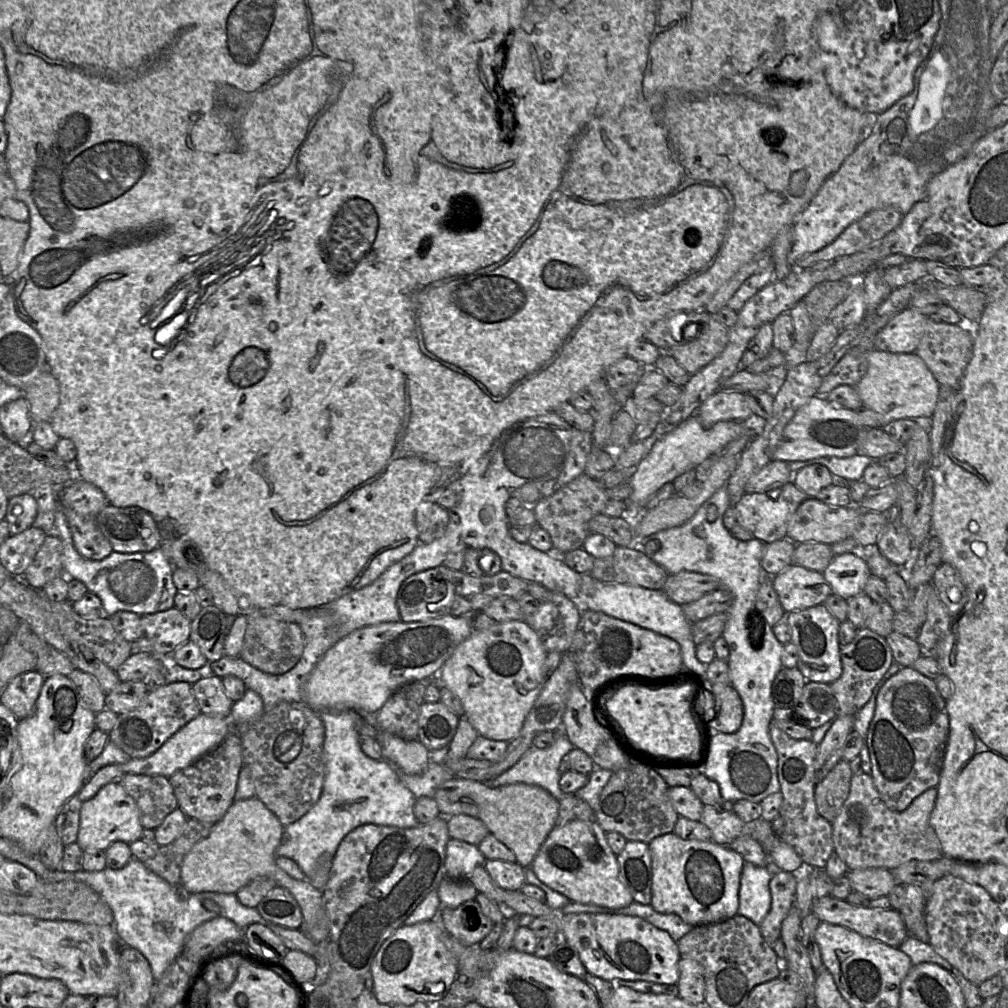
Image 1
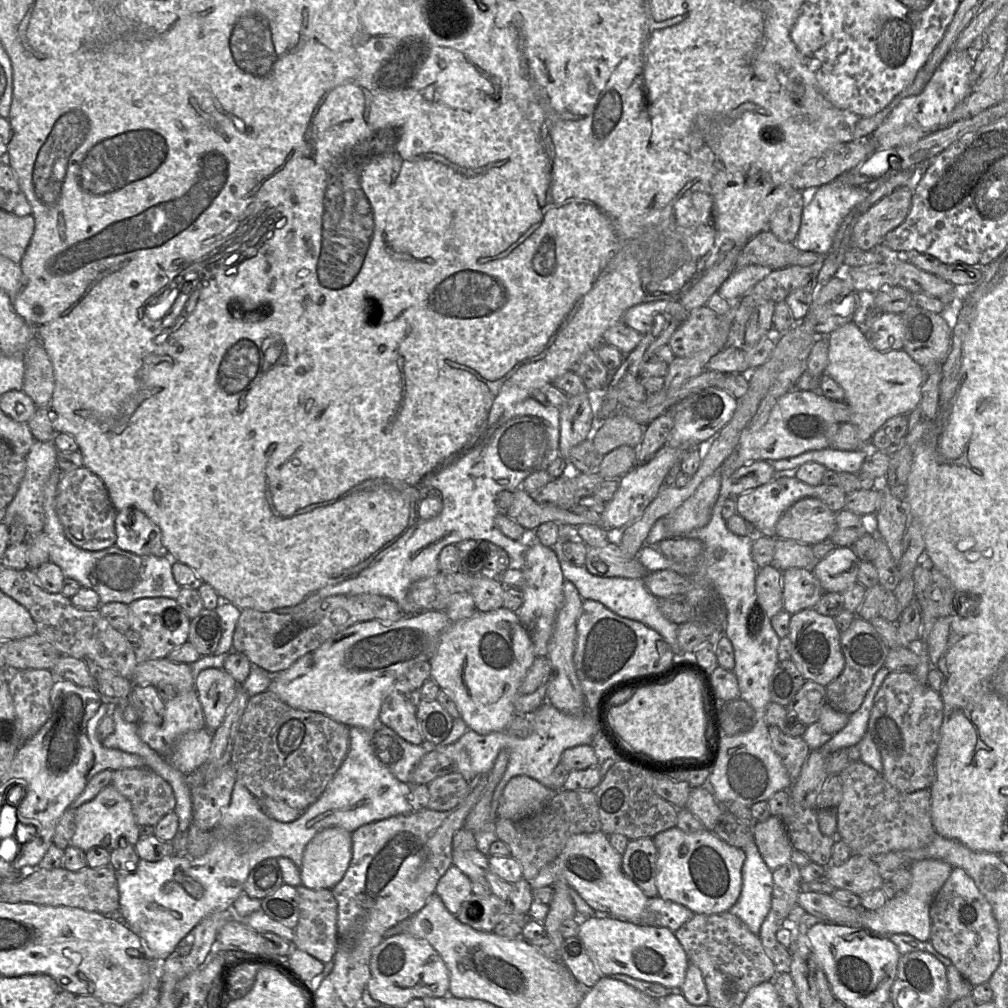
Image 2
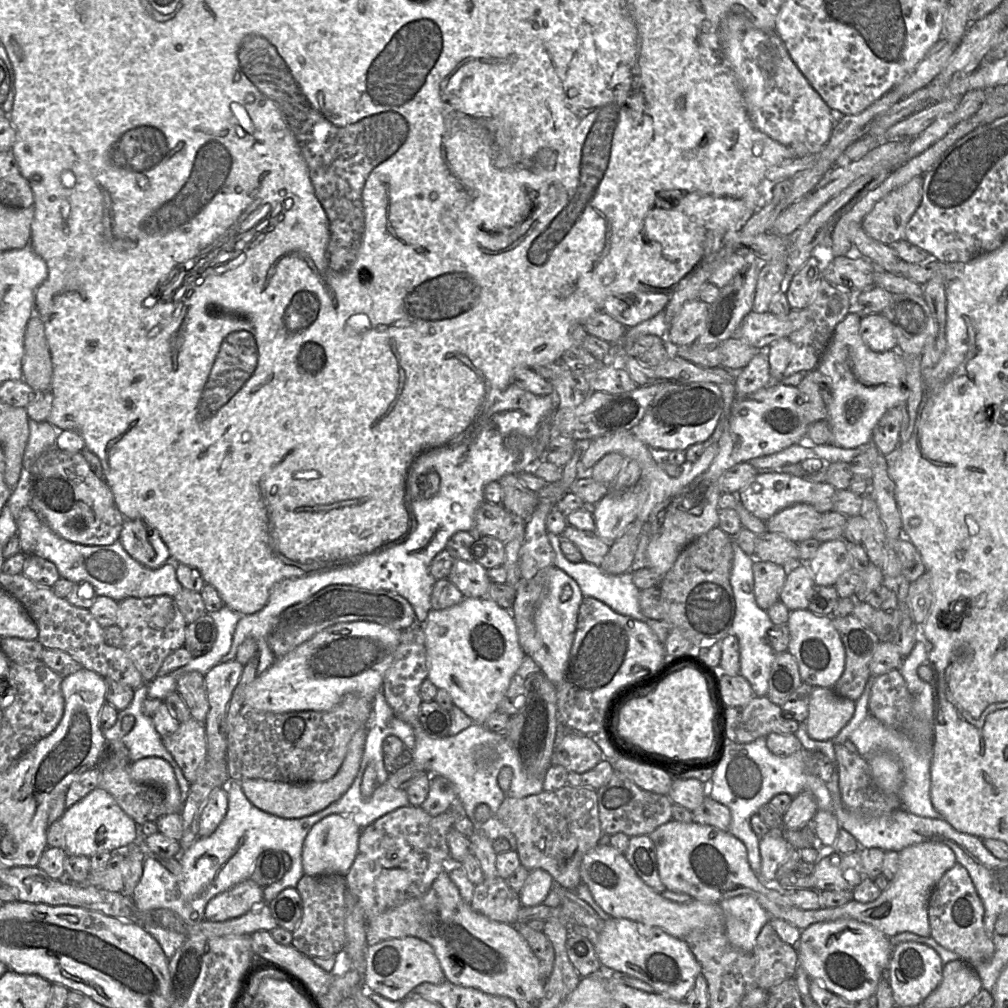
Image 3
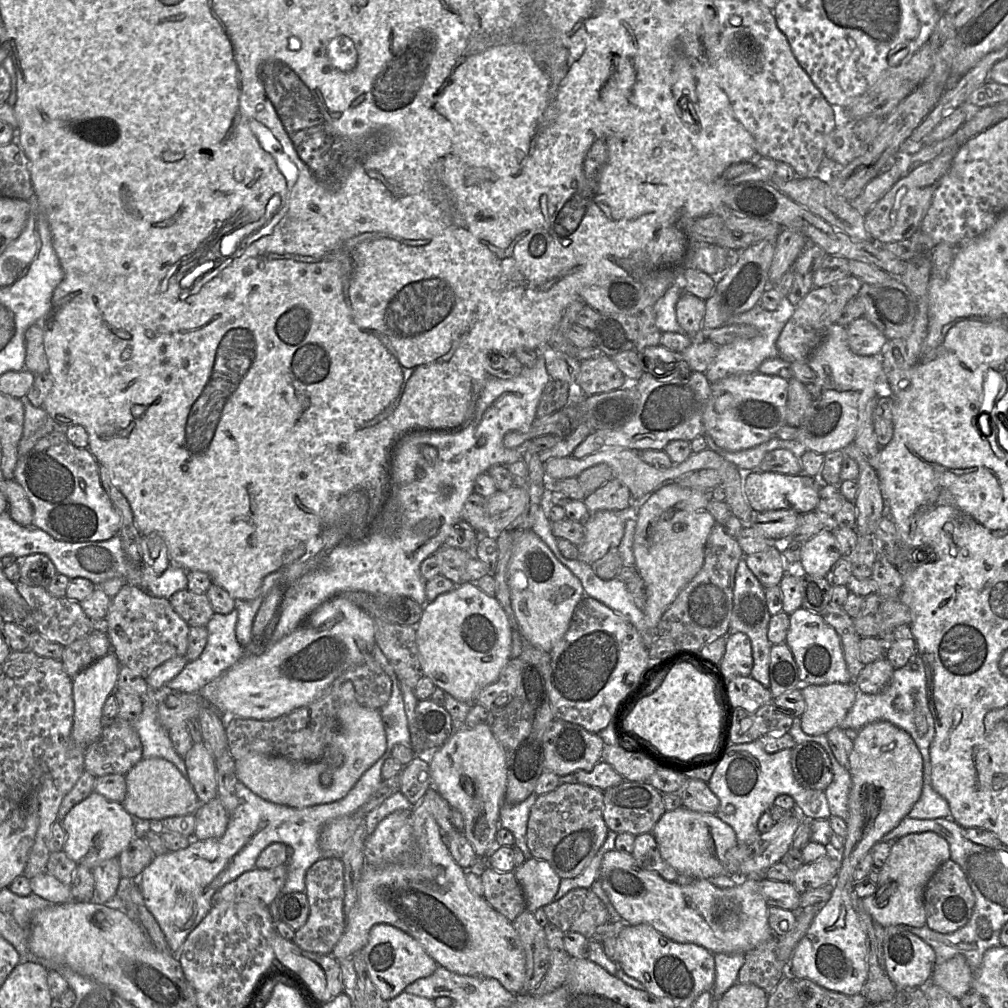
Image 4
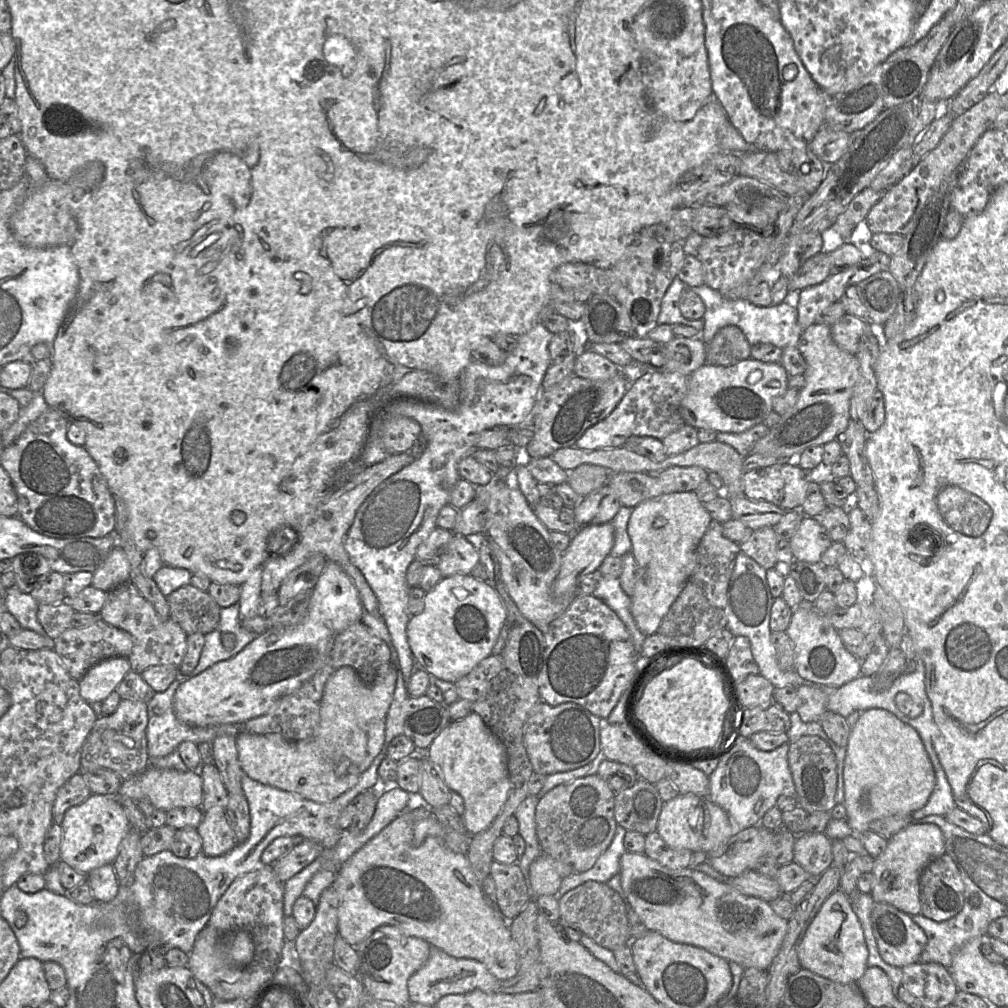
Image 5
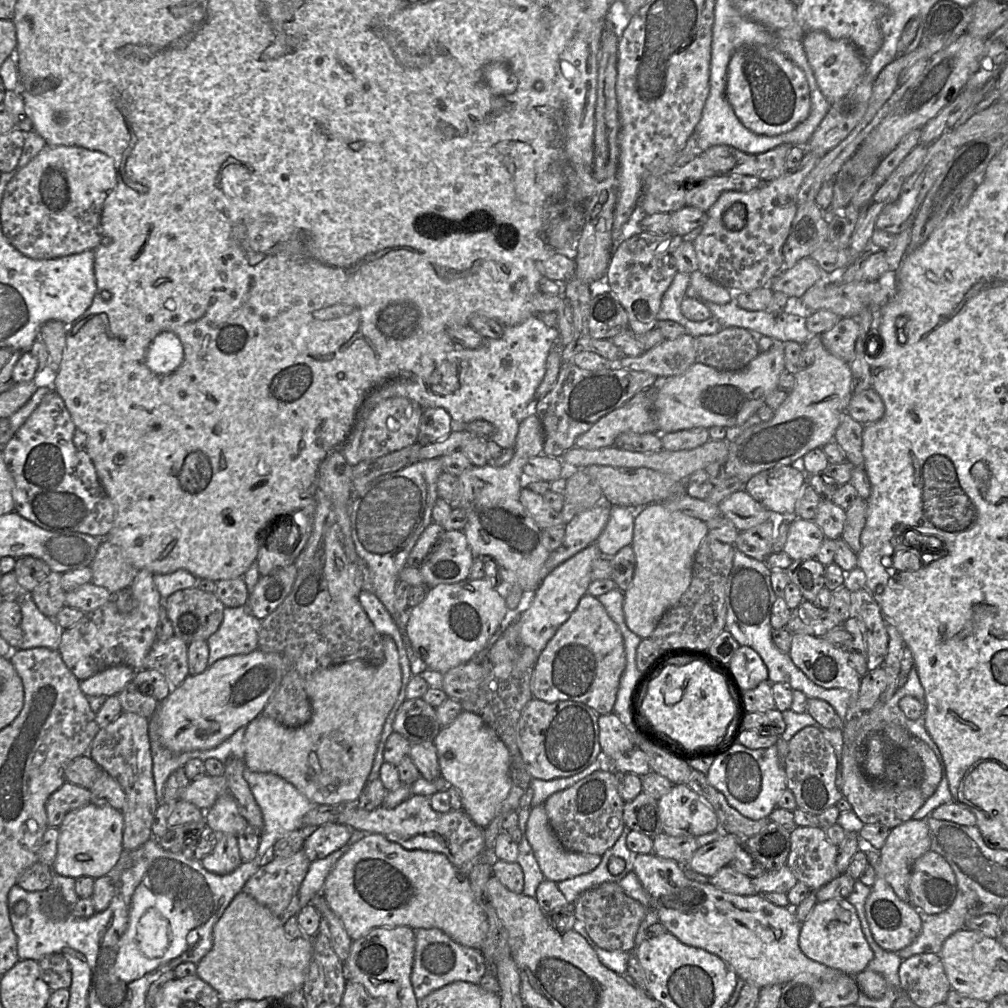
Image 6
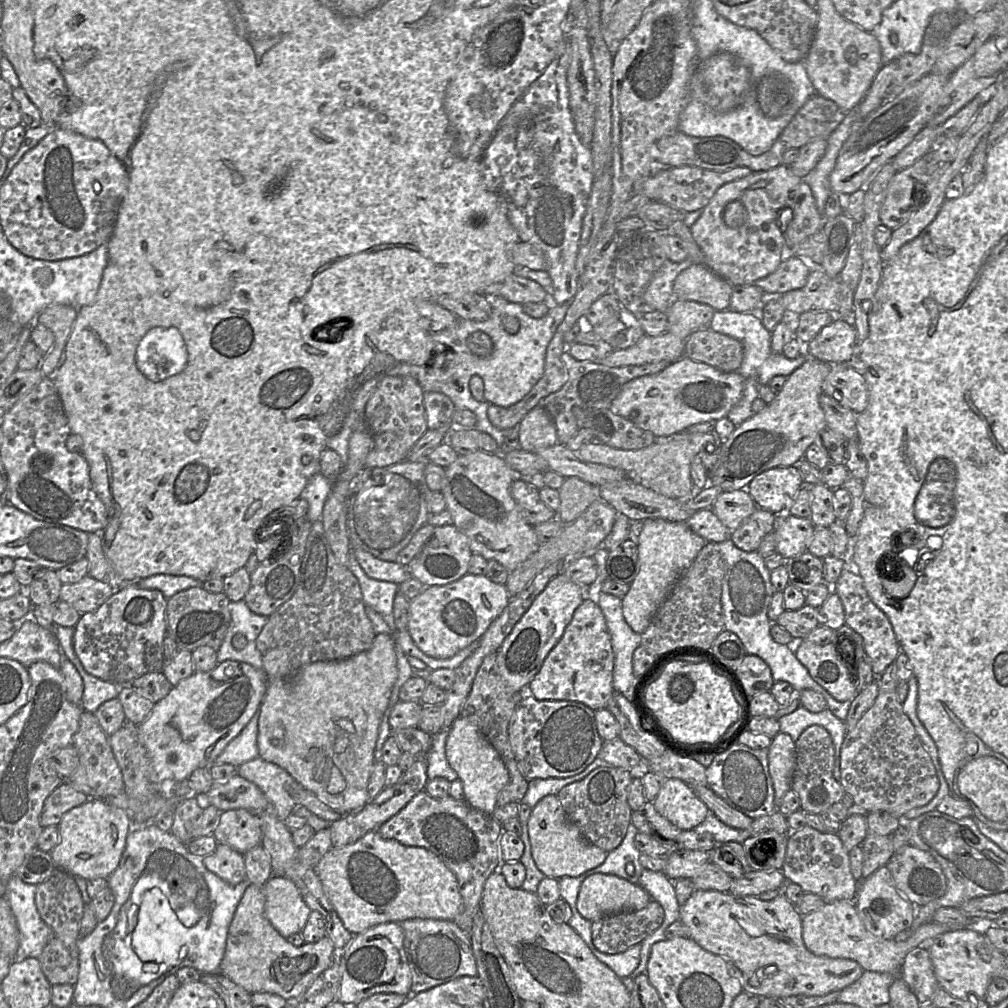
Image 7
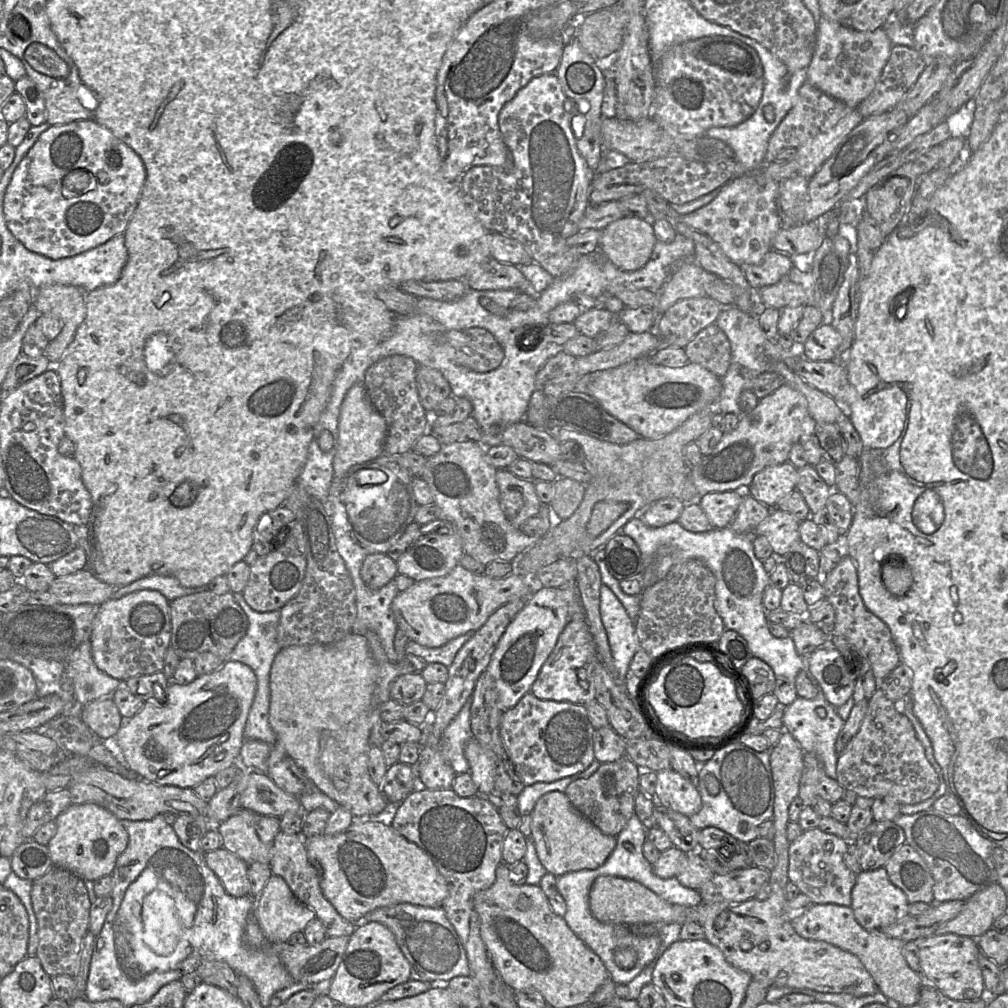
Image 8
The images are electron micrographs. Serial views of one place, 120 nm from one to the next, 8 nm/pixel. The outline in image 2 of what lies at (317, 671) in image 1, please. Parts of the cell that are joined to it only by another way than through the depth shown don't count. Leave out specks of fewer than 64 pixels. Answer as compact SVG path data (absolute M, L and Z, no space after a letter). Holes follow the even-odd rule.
M436 610L423 611L415 615L407 615L393 623L385 623L380 620L369 620L356 623L337 633L314 651L300 657L286 670L277 672L278 677L270 682L268 690L276 694L284 703L292 708L322 713L332 718L333 720L343 723L349 727L359 727L365 729L372 736L373 732L377 729L379 724L380 706L385 695L394 686L394 684L400 680L415 664L431 660L435 654L441 635L451 624L452 622L443 612Z

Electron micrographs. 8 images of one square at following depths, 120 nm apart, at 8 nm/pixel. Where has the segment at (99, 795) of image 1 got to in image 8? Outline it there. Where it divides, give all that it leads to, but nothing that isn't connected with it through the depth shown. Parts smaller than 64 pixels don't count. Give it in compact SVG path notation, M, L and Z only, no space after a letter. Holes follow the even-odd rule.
M95 803L71 804L61 812L55 820L57 831L47 847L53 865L75 874L82 880L95 881L103 876L111 875L118 856L125 850L128 833L121 821L110 811Z

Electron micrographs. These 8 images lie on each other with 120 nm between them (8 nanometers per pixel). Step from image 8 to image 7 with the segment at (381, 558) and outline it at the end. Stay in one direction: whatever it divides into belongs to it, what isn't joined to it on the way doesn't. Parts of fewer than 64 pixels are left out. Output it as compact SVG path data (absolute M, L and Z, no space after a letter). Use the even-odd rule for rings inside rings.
M359 548L352 549L365 574L373 579L401 584L412 575L407 566L380 560Z

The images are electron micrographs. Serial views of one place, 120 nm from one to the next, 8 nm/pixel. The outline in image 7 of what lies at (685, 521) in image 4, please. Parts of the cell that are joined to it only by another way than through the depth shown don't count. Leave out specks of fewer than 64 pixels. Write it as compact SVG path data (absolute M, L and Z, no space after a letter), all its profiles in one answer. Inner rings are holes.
M651 518L643 520L637 542L638 573L628 593L622 598L623 616L634 632L639 635L645 632L679 576L689 568L707 542L693 532L686 522Z

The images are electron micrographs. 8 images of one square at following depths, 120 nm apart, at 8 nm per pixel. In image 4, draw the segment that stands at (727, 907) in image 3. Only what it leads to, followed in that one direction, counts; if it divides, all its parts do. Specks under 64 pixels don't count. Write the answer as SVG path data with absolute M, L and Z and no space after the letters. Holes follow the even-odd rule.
M744 953L714 954L716 978L712 988L712 999L720 999L735 983L745 963Z

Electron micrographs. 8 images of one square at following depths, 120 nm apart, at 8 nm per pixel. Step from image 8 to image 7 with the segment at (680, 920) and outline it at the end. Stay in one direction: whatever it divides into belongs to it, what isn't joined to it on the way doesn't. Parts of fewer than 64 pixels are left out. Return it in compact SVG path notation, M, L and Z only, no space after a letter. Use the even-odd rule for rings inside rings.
M595 873L582 882L576 906L583 918L593 922L609 915L641 910L651 900L638 884L613 874Z

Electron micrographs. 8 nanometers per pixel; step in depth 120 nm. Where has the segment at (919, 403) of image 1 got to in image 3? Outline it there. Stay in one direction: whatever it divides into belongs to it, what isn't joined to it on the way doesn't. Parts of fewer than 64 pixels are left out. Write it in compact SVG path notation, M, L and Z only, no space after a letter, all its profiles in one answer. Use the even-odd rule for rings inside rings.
M849 313L837 324L831 340L816 369L832 381L833 400L827 407L827 418L832 433L833 444L842 448L863 448L872 439L872 432L882 415L892 407L899 407L909 396L906 385L906 368L902 354L898 350L886 352L872 351L862 340L859 328L861 318Z

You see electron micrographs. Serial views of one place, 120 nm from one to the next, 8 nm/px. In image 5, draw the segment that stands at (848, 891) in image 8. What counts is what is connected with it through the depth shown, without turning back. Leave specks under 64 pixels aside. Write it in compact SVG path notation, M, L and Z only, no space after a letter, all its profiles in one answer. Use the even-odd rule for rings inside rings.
M802 833L794 843L793 861L800 865L811 879L820 877L833 860L831 839L825 833Z

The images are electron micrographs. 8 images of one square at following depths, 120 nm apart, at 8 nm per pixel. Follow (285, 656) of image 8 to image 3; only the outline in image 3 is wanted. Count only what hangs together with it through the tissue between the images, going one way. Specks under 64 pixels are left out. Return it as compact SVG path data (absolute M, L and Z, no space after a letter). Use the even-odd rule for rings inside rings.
M359 728L352 736L346 757L337 773L324 782L286 783L263 779L246 779L241 782L248 800L260 810L280 818L302 818L325 809L337 801L352 785L361 764L367 737L367 728Z

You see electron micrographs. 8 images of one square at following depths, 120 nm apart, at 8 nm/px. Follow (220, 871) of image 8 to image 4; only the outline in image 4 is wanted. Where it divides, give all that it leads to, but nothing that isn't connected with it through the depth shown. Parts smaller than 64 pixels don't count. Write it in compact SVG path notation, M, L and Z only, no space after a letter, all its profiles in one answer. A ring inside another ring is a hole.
M218 797L201 803L194 812L195 828L193 837L197 840L220 838L226 830L228 813Z

